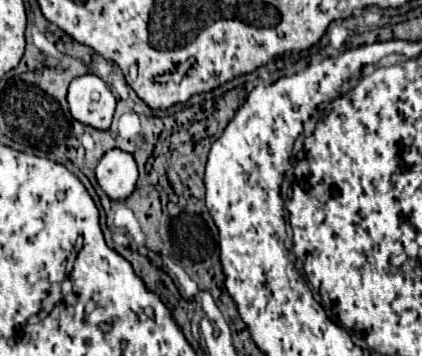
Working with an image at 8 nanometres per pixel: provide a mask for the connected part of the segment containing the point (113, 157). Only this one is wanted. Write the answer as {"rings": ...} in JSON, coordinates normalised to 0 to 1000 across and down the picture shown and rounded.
{"rings":[[[263,419],[244,435],[230,463],[230,514],[258,559],[296,565],[315,542],[320,508],[325,458],[306,430],[287,419]]]}

